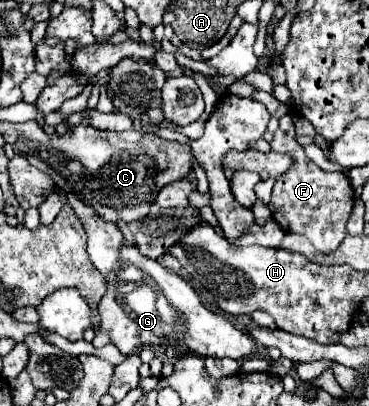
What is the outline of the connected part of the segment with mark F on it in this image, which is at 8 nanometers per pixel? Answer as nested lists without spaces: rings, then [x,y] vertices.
[[[283,115],[279,119],[279,129],[273,133],[271,151],[285,153],[295,159],[291,171],[281,175],[273,187],[273,197],[269,203],[273,219],[287,231],[287,233],[303,233],[311,243],[323,251],[333,253],[341,241],[347,235],[345,223],[353,209],[353,187],[349,183],[349,177],[341,171],[327,173],[319,169],[303,151],[303,147],[295,141],[295,129],[293,129],[293,117]]]

